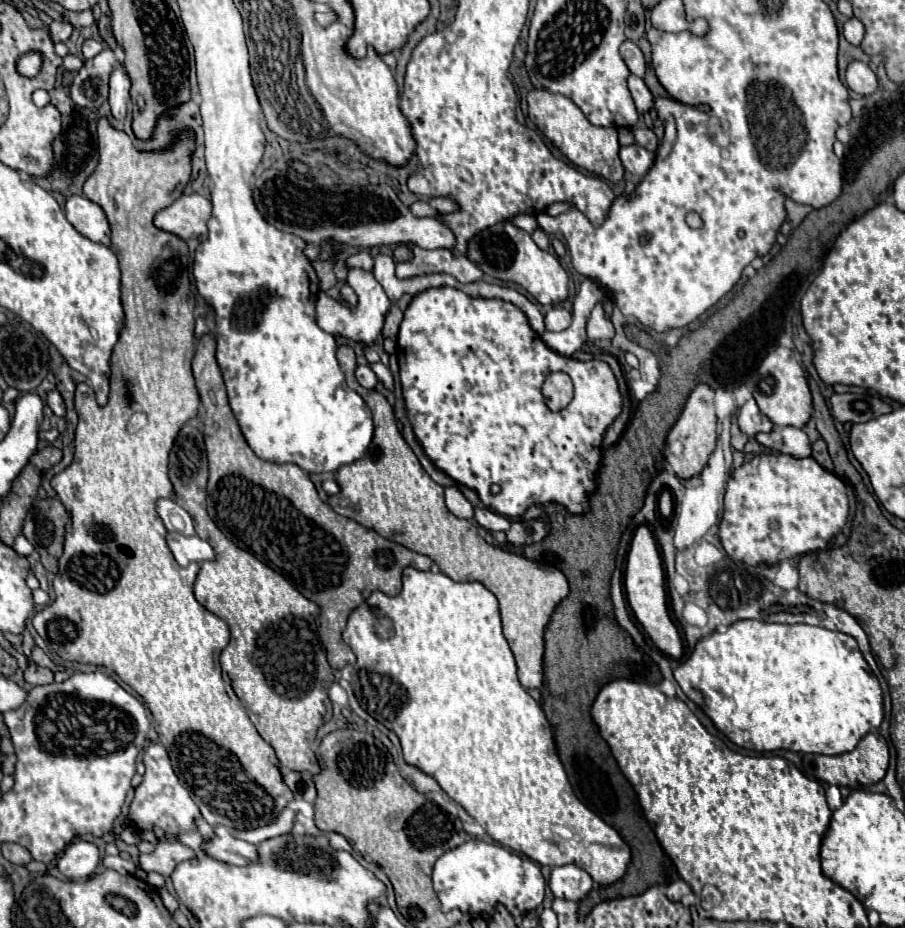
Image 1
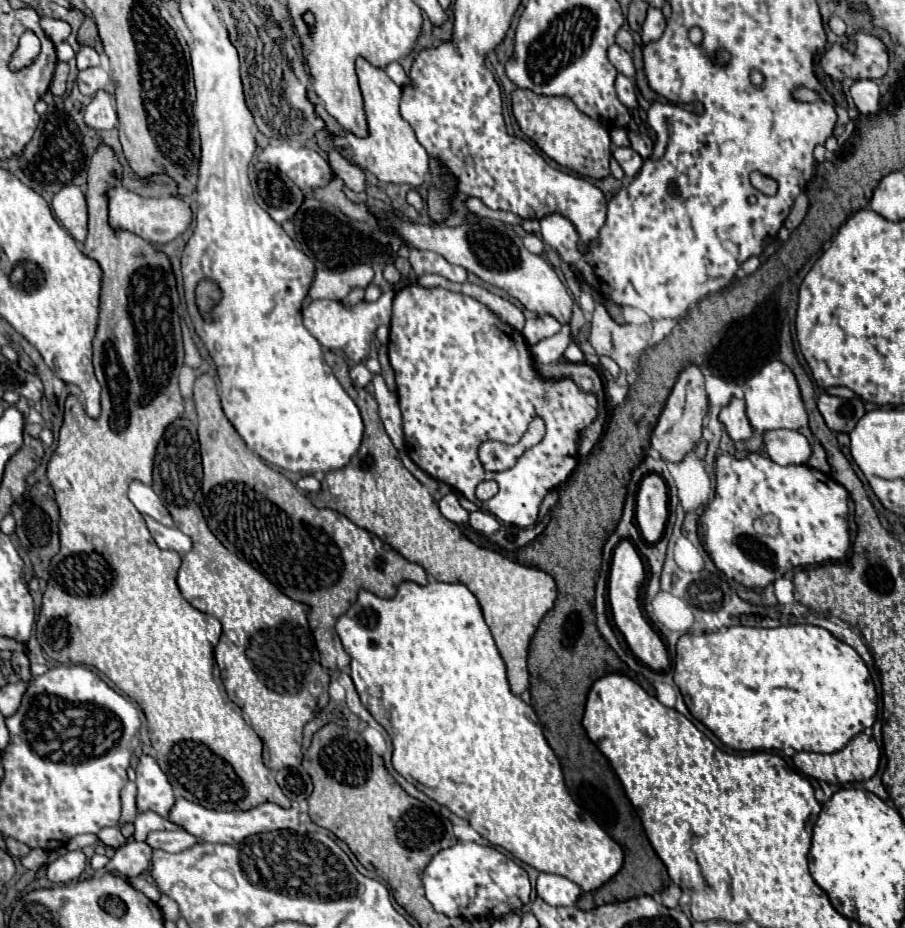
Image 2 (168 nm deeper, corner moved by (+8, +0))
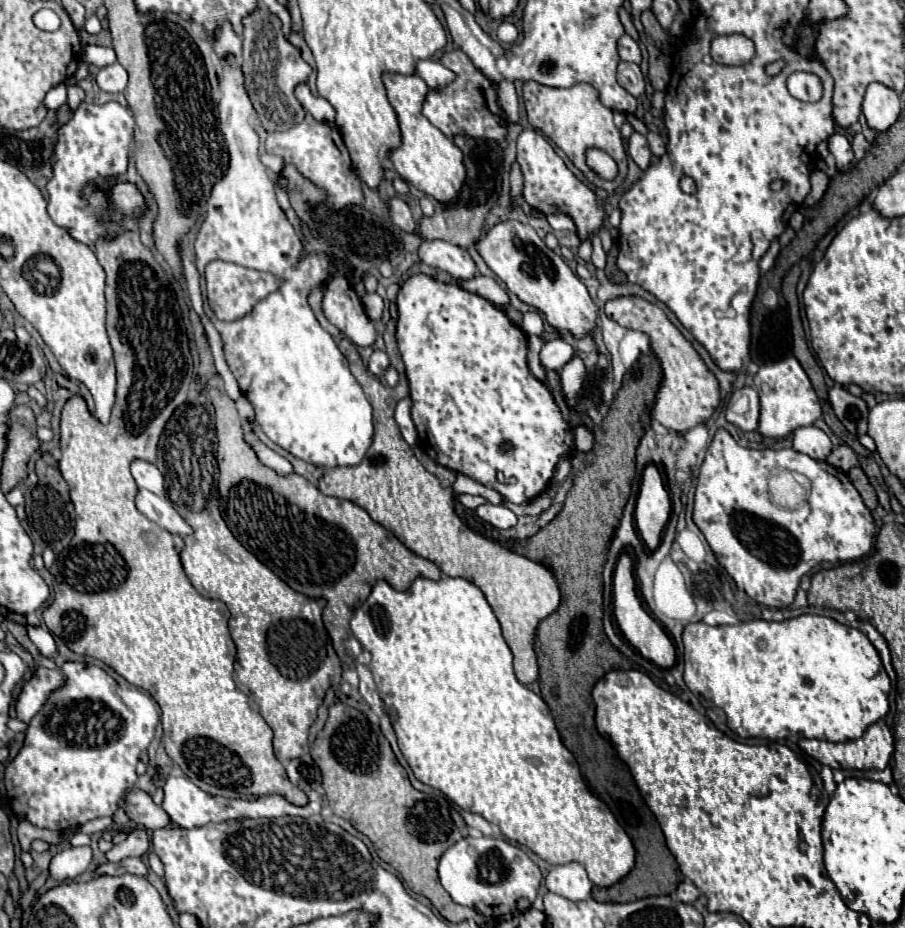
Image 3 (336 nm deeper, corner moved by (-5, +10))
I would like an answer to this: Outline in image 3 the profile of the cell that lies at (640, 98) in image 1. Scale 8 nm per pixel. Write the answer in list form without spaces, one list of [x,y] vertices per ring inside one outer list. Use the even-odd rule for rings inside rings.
[[[621,61],[619,69],[617,69],[617,81],[619,81],[619,85],[623,89],[627,89],[635,97],[639,97],[641,93],[645,93],[645,79],[641,75],[639,65],[635,65],[635,63]]]

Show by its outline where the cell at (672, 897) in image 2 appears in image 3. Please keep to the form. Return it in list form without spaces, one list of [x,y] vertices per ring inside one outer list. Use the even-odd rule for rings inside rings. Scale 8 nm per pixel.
[[[685,879],[685,881],[677,887],[675,897],[677,897],[677,901],[681,901],[681,903],[695,903],[697,897],[699,897],[699,889],[697,889],[689,879]]]

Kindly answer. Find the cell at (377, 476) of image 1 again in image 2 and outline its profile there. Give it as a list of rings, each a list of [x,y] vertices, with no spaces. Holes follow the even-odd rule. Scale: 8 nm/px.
[[[326,351],[324,357],[344,391],[358,405],[366,429],[362,445],[350,459],[348,467],[328,471],[322,481],[322,489],[312,493],[312,503],[316,507],[328,507],[344,513],[354,525],[390,543],[408,561],[422,565],[436,581],[464,583],[476,595],[482,613],[486,615],[486,623],[508,669],[510,689],[514,695],[520,695],[528,689],[526,659],[530,639],[556,599],[556,583],[552,575],[536,567],[524,567],[496,551],[474,545],[456,523],[448,521],[440,513],[428,489],[402,465],[398,451],[380,421],[376,399],[366,389],[356,387],[350,381],[346,359],[332,351]]]

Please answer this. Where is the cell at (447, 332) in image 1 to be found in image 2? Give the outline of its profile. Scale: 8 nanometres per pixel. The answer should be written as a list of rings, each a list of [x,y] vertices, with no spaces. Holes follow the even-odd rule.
[[[406,285],[394,297],[388,353],[396,373],[398,401],[404,419],[404,441],[412,461],[430,477],[460,491],[468,501],[482,511],[492,513],[502,523],[530,527],[536,521],[544,495],[562,485],[574,471],[580,435],[598,417],[598,397],[582,391],[570,377],[548,379],[540,375],[534,367],[534,357],[524,335],[504,321],[500,321],[498,327],[498,321],[496,313],[468,295],[452,293],[442,287],[428,289],[422,285]],[[536,415],[546,419],[546,435],[540,443],[530,447],[530,451],[524,451],[518,463],[506,471],[492,473],[480,467],[478,447],[484,441],[494,439],[516,445]],[[488,479],[494,479],[500,489],[490,501],[482,503],[476,499],[474,491],[478,483]]]

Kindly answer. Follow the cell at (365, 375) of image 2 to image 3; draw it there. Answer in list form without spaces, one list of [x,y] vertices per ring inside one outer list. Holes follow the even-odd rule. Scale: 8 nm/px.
[[[373,351],[371,359],[369,359],[369,371],[371,371],[373,375],[381,377],[381,375],[385,375],[387,367],[389,367],[389,357],[387,357],[387,353],[385,353],[385,351]]]

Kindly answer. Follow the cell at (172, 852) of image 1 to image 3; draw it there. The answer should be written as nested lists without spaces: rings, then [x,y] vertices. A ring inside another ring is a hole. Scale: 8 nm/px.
[[[135,829],[135,831],[131,831],[127,835],[125,841],[113,845],[105,853],[105,857],[111,863],[119,863],[121,859],[127,859],[127,857],[141,857],[141,855],[145,855],[149,851],[149,845],[151,845],[151,841],[149,841],[149,835],[145,833],[145,829]]]

